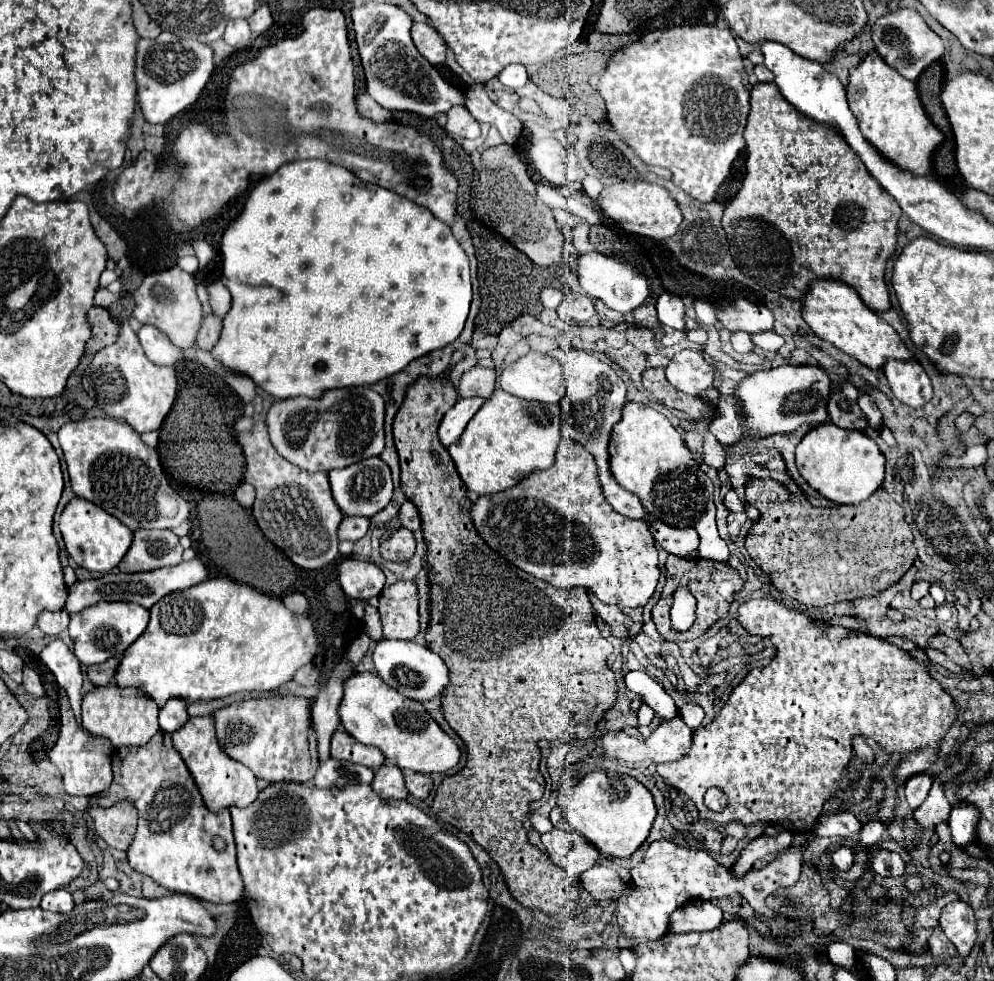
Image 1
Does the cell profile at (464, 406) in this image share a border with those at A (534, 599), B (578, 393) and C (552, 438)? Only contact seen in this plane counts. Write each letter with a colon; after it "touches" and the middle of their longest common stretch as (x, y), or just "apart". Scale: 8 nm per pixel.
A: touches (440, 423)
B: apart
C: touches (467, 424)

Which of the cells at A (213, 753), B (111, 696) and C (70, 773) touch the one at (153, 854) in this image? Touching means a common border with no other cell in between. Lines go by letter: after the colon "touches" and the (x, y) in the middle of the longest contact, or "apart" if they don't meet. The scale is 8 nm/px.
A: touches (192, 778)
B: touches (148, 741)
C: touches (102, 791)

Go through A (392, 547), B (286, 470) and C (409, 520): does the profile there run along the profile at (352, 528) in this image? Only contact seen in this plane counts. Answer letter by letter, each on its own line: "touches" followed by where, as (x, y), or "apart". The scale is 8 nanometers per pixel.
A: apart
B: touches (337, 529)
C: apart

